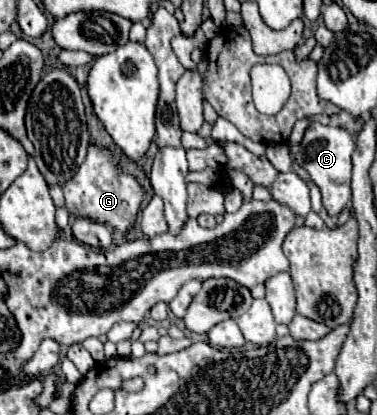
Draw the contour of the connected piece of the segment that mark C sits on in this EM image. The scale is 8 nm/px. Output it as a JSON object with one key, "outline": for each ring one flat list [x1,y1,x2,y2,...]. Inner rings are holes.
{"outline":[[310,123,310,127,306,129,306,135,300,143,300,153,296,155,296,161,310,173,312,181,320,187,322,203,332,217,340,215,340,211,352,199,352,191,350,191,352,161,350,161,350,157,352,157,354,149,356,149,354,135,350,135,346,129,330,127,330,125,322,125,322,123]]}

